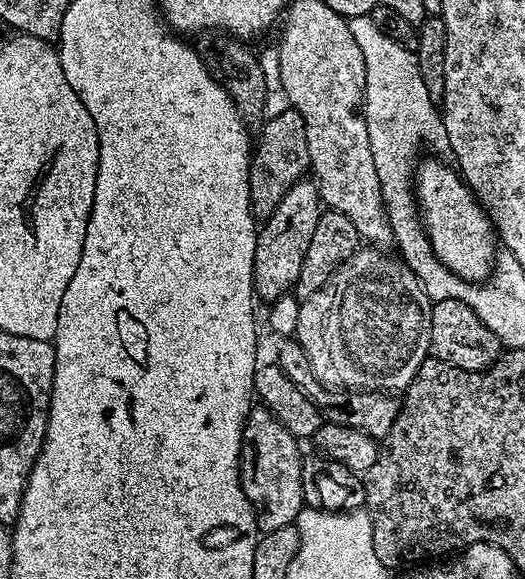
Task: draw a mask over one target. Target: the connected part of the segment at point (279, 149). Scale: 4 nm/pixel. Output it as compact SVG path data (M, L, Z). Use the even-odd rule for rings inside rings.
M288 107L280 115L270 117L267 125L262 129L262 138L257 138L252 149L252 160L250 163L250 204L259 218L265 219L272 215L272 211L284 199L284 195L297 181L307 176L310 163L308 155L308 144L305 139L304 119L294 108Z

